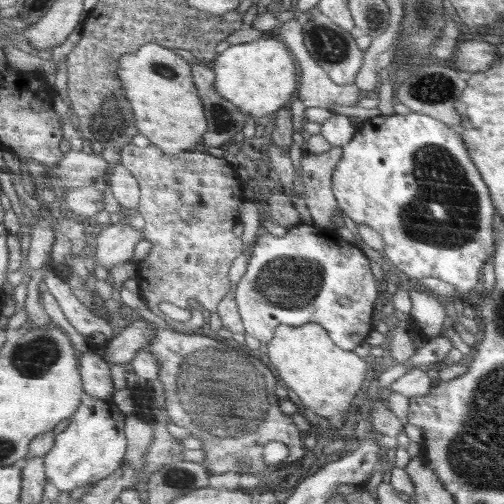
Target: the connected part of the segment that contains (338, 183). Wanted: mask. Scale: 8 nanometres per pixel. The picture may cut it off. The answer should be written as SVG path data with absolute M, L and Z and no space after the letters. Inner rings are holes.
M411 111L406 115L394 113L392 116L378 115L364 120L355 131L352 140L342 147L342 158L334 166L334 174L332 174L332 192L349 224L354 228L362 224L368 225L374 231L380 233L380 236L384 239L383 255L387 264L392 264L412 281L426 277L435 277L442 282L448 282L448 284L454 286L456 295L468 296L478 284L480 270L484 267L484 264L494 258L494 224L496 214L494 214L494 208L492 208L492 202L490 202L488 188L482 182L478 168L472 164L470 154L468 154L468 150L466 150L466 146L462 142L462 136L456 130L452 130L450 125L440 122L440 119Z

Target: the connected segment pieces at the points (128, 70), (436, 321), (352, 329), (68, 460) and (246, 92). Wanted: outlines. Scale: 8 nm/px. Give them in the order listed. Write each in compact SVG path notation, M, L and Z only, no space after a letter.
M152 41L134 54L122 54L116 74L119 74L124 95L132 105L138 134L146 136L150 143L160 147L166 154L194 148L194 144L208 130L206 110L199 90L192 82L190 64L174 53L174 49Z
M414 284L411 290L409 293L411 299L410 318L414 320L414 324L420 328L425 338L441 337L444 328L443 323L446 320L444 300L430 292L419 292Z
M301 223L287 230L282 237L266 234L257 238L249 252L251 258L246 273L233 290L245 335L269 343L280 325L304 326L314 322L327 330L337 346L354 350L370 334L372 310L378 296L376 280L372 276L368 258L354 248L354 244L342 239L336 230Z
M84 392L68 426L56 435L54 445L43 456L47 482L58 487L61 492L90 487L90 484L110 477L124 463L126 448L128 441L123 412L111 400L93 398Z
M268 34L264 38L244 44L229 46L217 55L210 67L214 71L214 89L234 103L244 116L260 118L271 112L276 113L297 92L298 72L292 54L286 50L286 44L278 40L278 36Z

